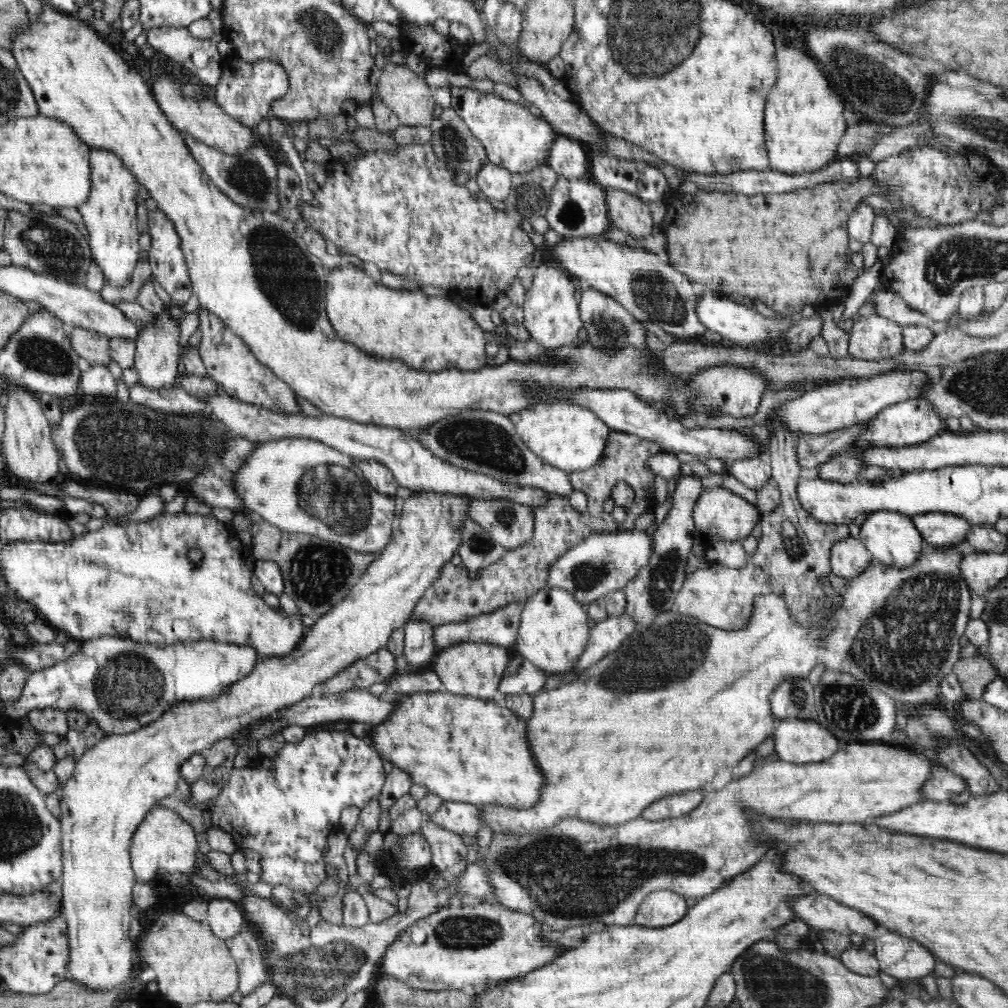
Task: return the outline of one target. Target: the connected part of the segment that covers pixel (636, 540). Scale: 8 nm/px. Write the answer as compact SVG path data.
M596 531L566 551L551 565L546 586L560 587L581 603L591 603L610 592L623 590L652 558L652 536L646 531Z

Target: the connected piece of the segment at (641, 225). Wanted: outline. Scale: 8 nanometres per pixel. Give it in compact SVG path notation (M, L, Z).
M610 187L604 189L612 226L635 239L652 238L654 222L648 203L626 191Z

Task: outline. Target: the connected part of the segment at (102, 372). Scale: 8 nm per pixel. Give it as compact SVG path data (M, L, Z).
M83 364L79 386L82 395L90 399L116 396L116 381L106 365Z

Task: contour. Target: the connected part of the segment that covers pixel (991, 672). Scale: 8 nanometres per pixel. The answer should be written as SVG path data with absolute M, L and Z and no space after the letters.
M983 653L958 659L953 666L953 673L968 699L980 699L986 686L998 678L997 670Z

